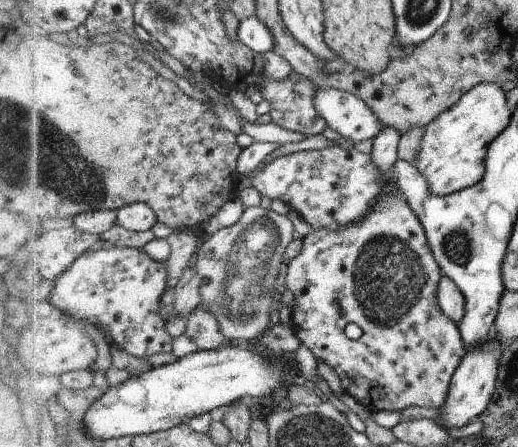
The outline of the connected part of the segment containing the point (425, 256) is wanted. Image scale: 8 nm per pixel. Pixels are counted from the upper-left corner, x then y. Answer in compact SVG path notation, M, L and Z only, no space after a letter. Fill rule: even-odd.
M383 126L377 136L373 139L371 157L373 162L380 170L380 180L383 185L383 192L380 197L372 204L372 209L356 223L349 223L344 226L344 229L331 230L328 228L314 230L310 235L302 238L302 248L299 254L291 261L287 262L283 268L282 275L286 280L286 288L293 292L294 300L292 308L291 326L297 338L301 341L303 347L307 347L315 360L323 360L327 366L330 366L337 372L343 392L349 393L359 404L362 404L370 413L379 410L397 410L401 412L407 406L426 406L427 408L440 408L445 404L448 398L448 390L451 388L452 377L463 358L467 356L468 351L465 348L464 341L460 335L459 325L453 322L444 312L439 310L437 306L437 284L440 284L441 270L439 263L429 250L428 239L425 236L425 231L422 222L417 220L417 216L411 212L409 203L404 197L404 193L395 185L389 185L394 181L393 168L395 162L399 158L398 142L400 141L401 132L396 128ZM349 322L355 322L362 330L362 336L357 339L349 339L344 333L344 328Z

